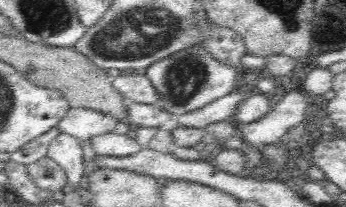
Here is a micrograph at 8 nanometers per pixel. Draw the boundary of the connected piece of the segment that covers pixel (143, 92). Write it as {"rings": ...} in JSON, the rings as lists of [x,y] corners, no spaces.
{"rings":[[[122,73],[111,80],[112,86],[121,94],[125,106],[134,103],[147,105],[158,101],[156,91],[143,74]]]}

